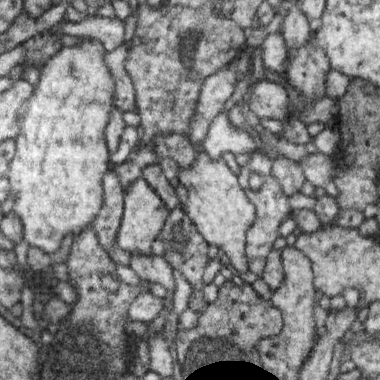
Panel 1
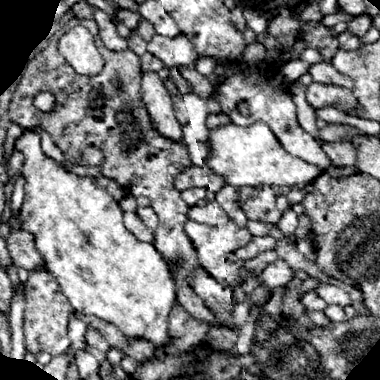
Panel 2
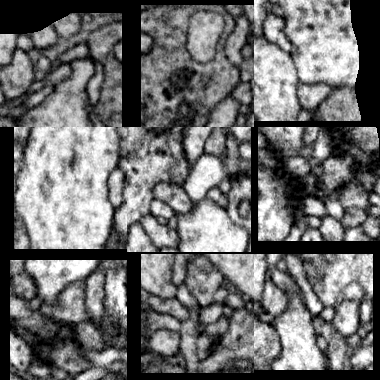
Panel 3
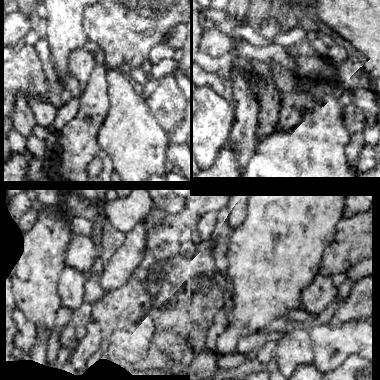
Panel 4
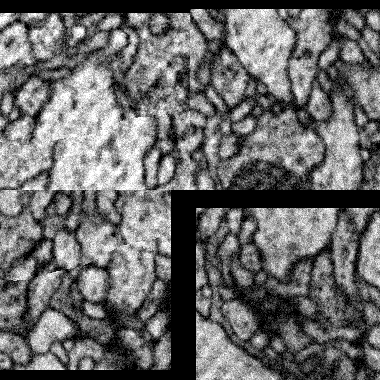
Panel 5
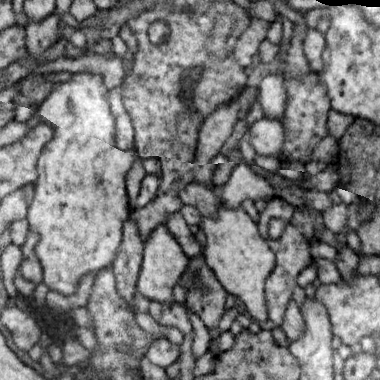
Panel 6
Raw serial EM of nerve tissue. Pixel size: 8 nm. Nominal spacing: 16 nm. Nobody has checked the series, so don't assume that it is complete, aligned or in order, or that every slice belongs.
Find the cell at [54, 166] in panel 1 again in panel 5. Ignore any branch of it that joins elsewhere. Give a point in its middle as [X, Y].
[98, 187]

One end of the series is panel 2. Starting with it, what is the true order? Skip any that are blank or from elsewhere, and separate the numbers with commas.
2, 3, 4, 5, 6, 1

